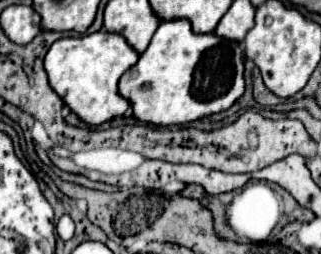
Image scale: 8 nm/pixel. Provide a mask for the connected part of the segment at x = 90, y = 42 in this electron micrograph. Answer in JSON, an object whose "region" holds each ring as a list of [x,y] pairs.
{"region":[[[97,31],[83,37],[65,37],[51,45],[45,57],[45,71],[55,93],[89,125],[101,125],[125,115],[129,101],[119,95],[119,79],[139,59],[139,53],[119,33]]]}

